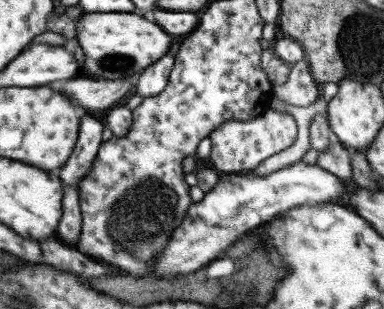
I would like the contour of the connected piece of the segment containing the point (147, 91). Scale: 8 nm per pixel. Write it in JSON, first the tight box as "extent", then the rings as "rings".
{"extent":[136,48,176,98],"rings":[[[176,48],[171,49],[164,58],[160,58],[160,62],[156,62],[152,68],[146,68],[137,81],[136,94],[144,98],[158,96],[169,83],[175,65]]]}

